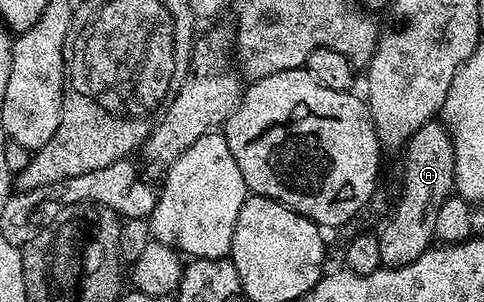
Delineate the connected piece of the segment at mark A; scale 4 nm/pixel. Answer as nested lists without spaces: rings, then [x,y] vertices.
[[[433,118],[420,127],[410,137],[403,152],[402,194],[390,220],[378,234],[379,258],[383,267],[408,265],[431,247],[435,239],[434,225],[438,209],[455,189],[452,135],[439,119]]]

